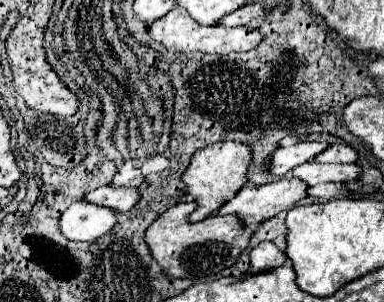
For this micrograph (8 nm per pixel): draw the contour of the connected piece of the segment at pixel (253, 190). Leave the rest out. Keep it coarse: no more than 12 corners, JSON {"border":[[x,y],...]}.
{"border":[[299,178],[247,184],[215,216],[245,226],[273,218],[307,196]]}

